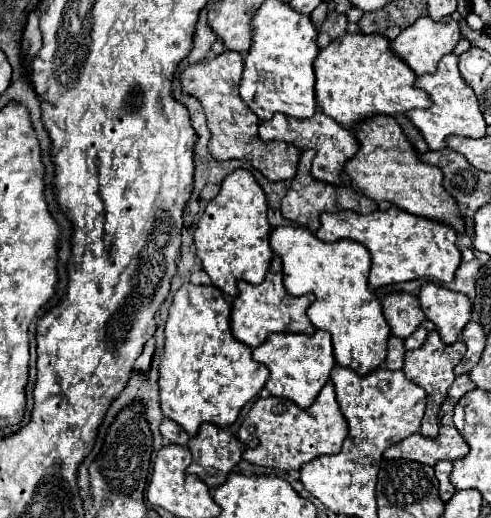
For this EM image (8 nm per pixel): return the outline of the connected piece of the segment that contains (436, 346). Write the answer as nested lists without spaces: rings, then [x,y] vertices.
[[[431,331],[427,335],[427,341],[419,349],[405,353],[405,365],[403,365],[405,377],[415,381],[417,385],[421,385],[427,391],[427,411],[425,411],[425,417],[423,417],[423,423],[421,423],[421,435],[423,437],[437,437],[439,409],[441,409],[441,405],[447,397],[447,389],[455,381],[453,369],[463,359],[463,353],[465,353],[465,345],[461,341],[455,341],[453,345],[445,345],[437,331]]]

